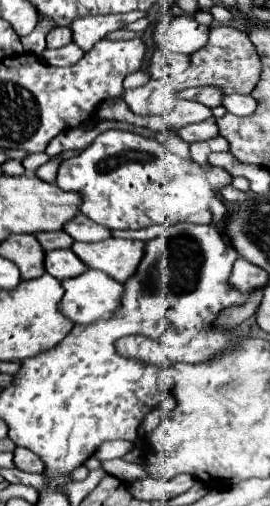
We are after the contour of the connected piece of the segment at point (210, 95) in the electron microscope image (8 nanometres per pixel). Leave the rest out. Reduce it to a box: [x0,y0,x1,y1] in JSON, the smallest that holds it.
[177,87,223,109]

